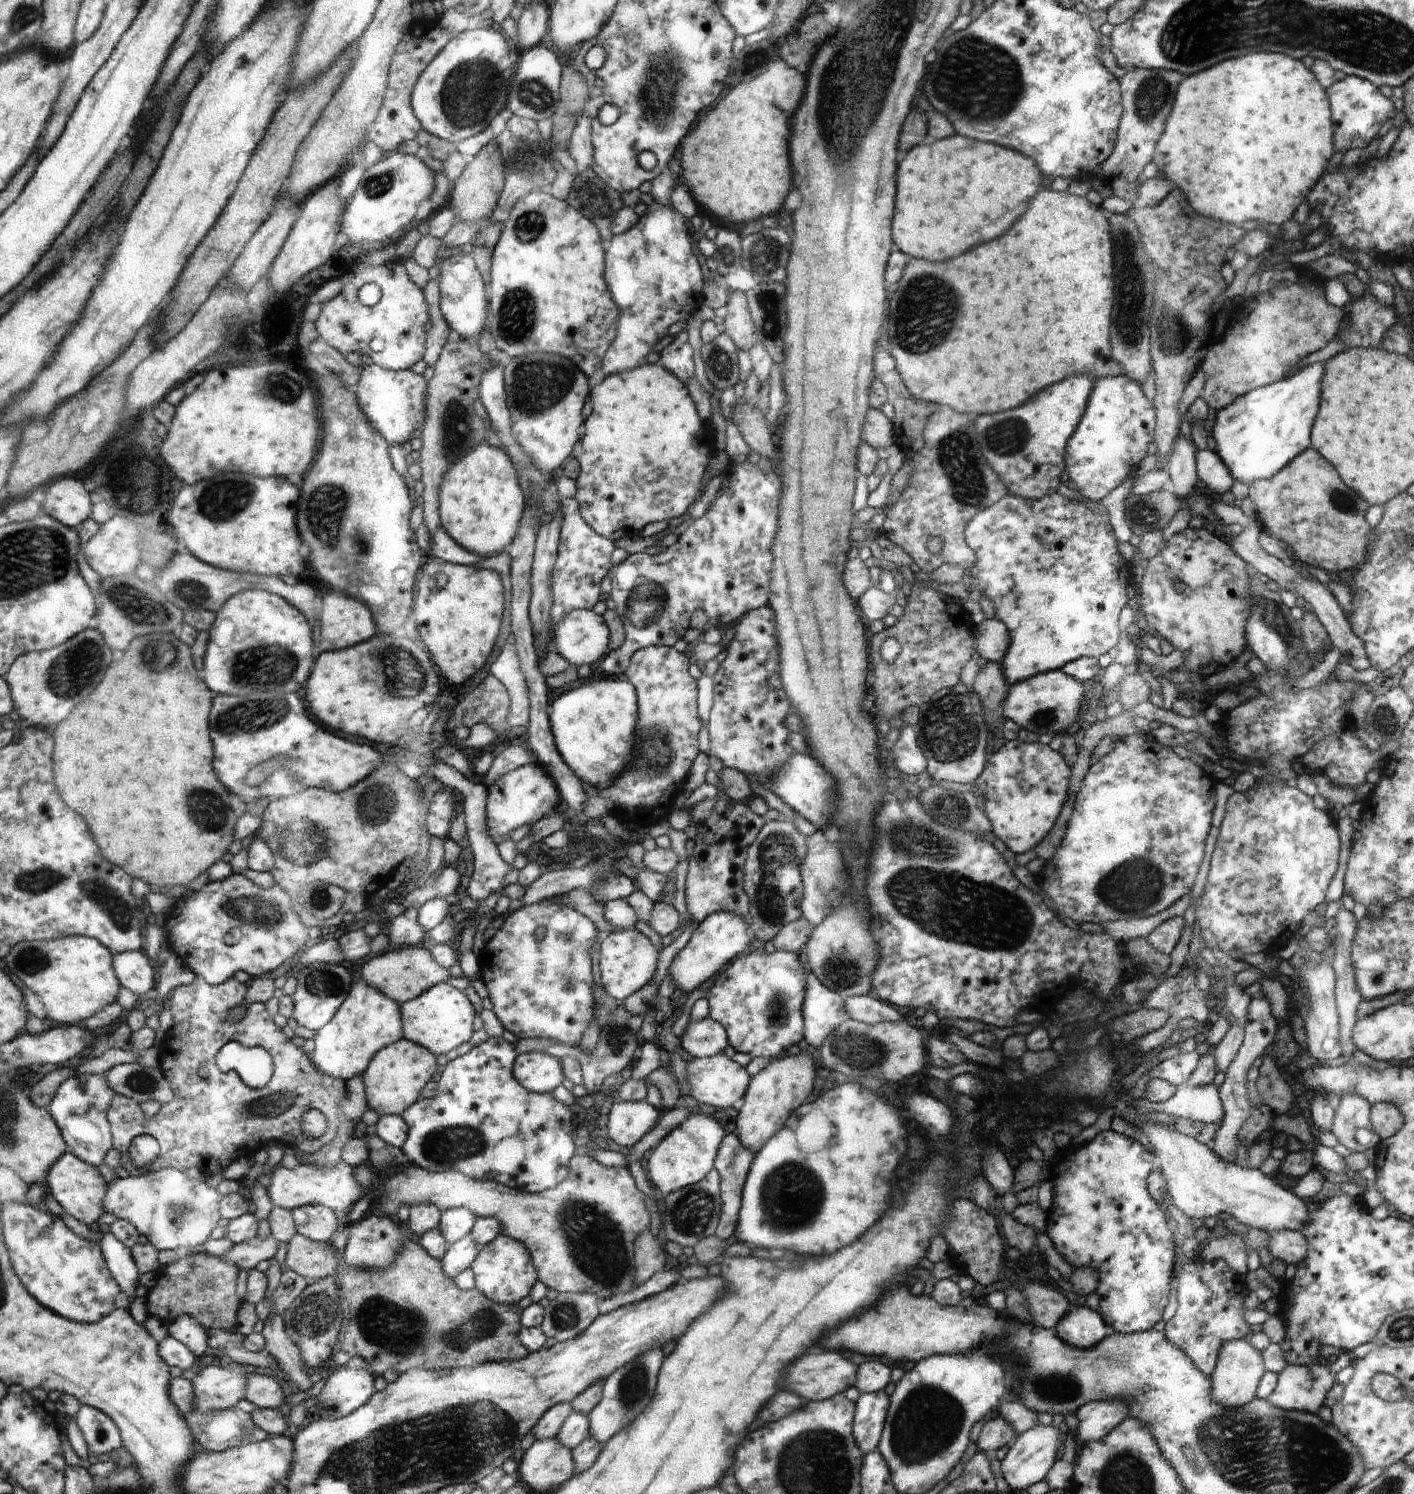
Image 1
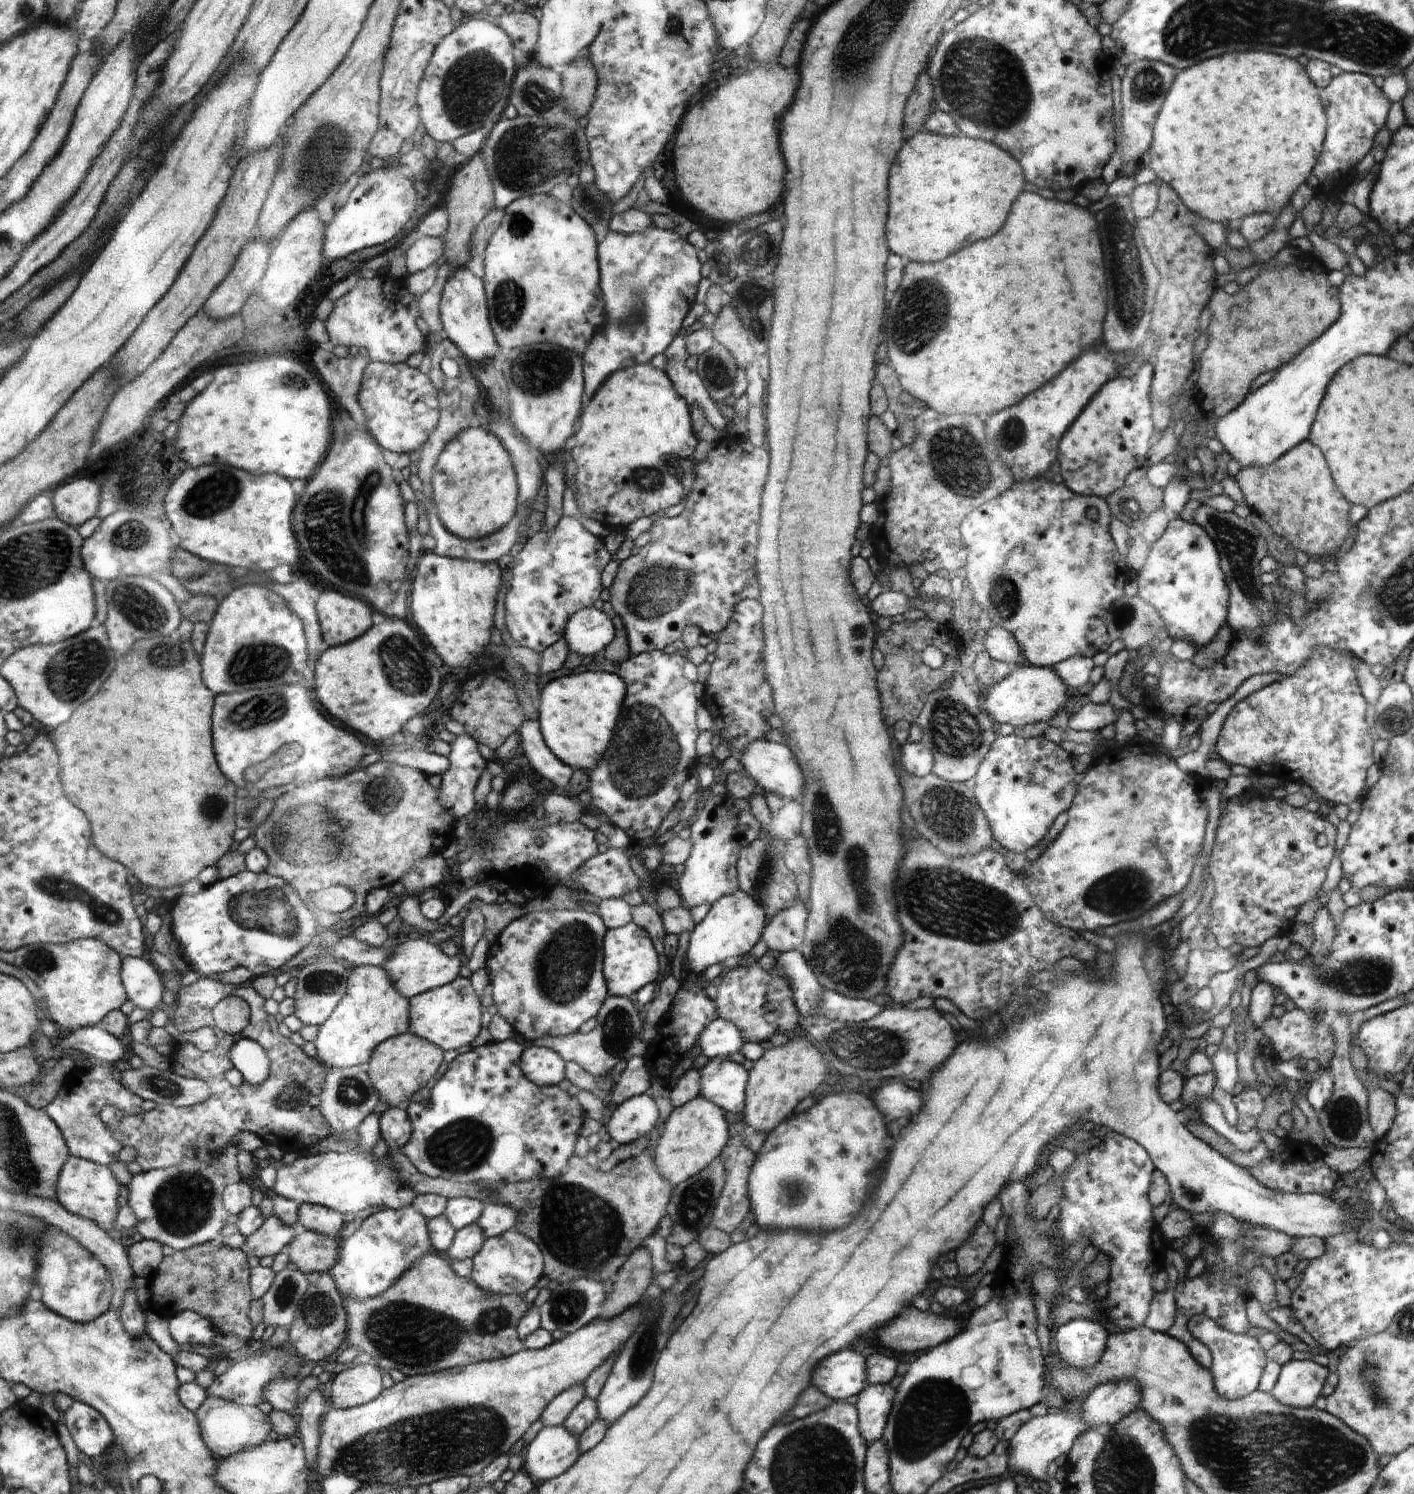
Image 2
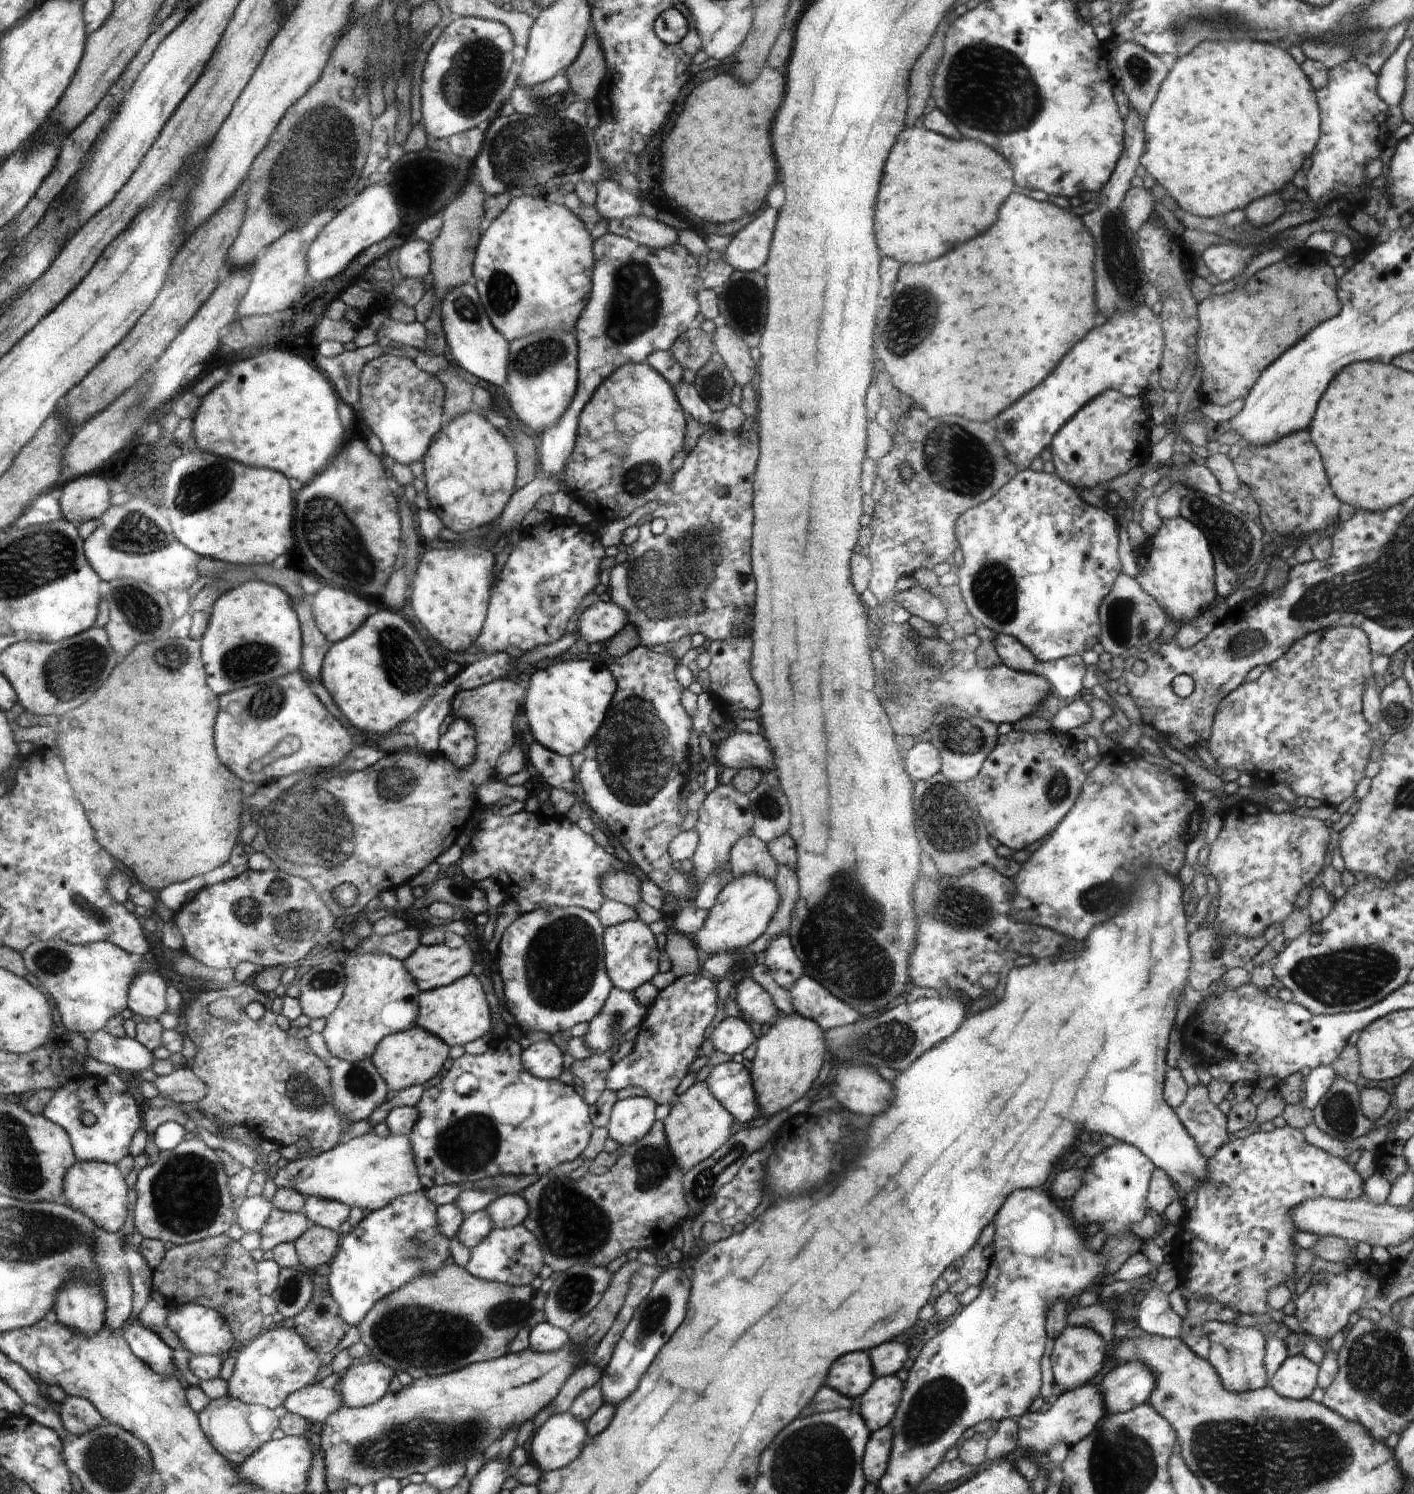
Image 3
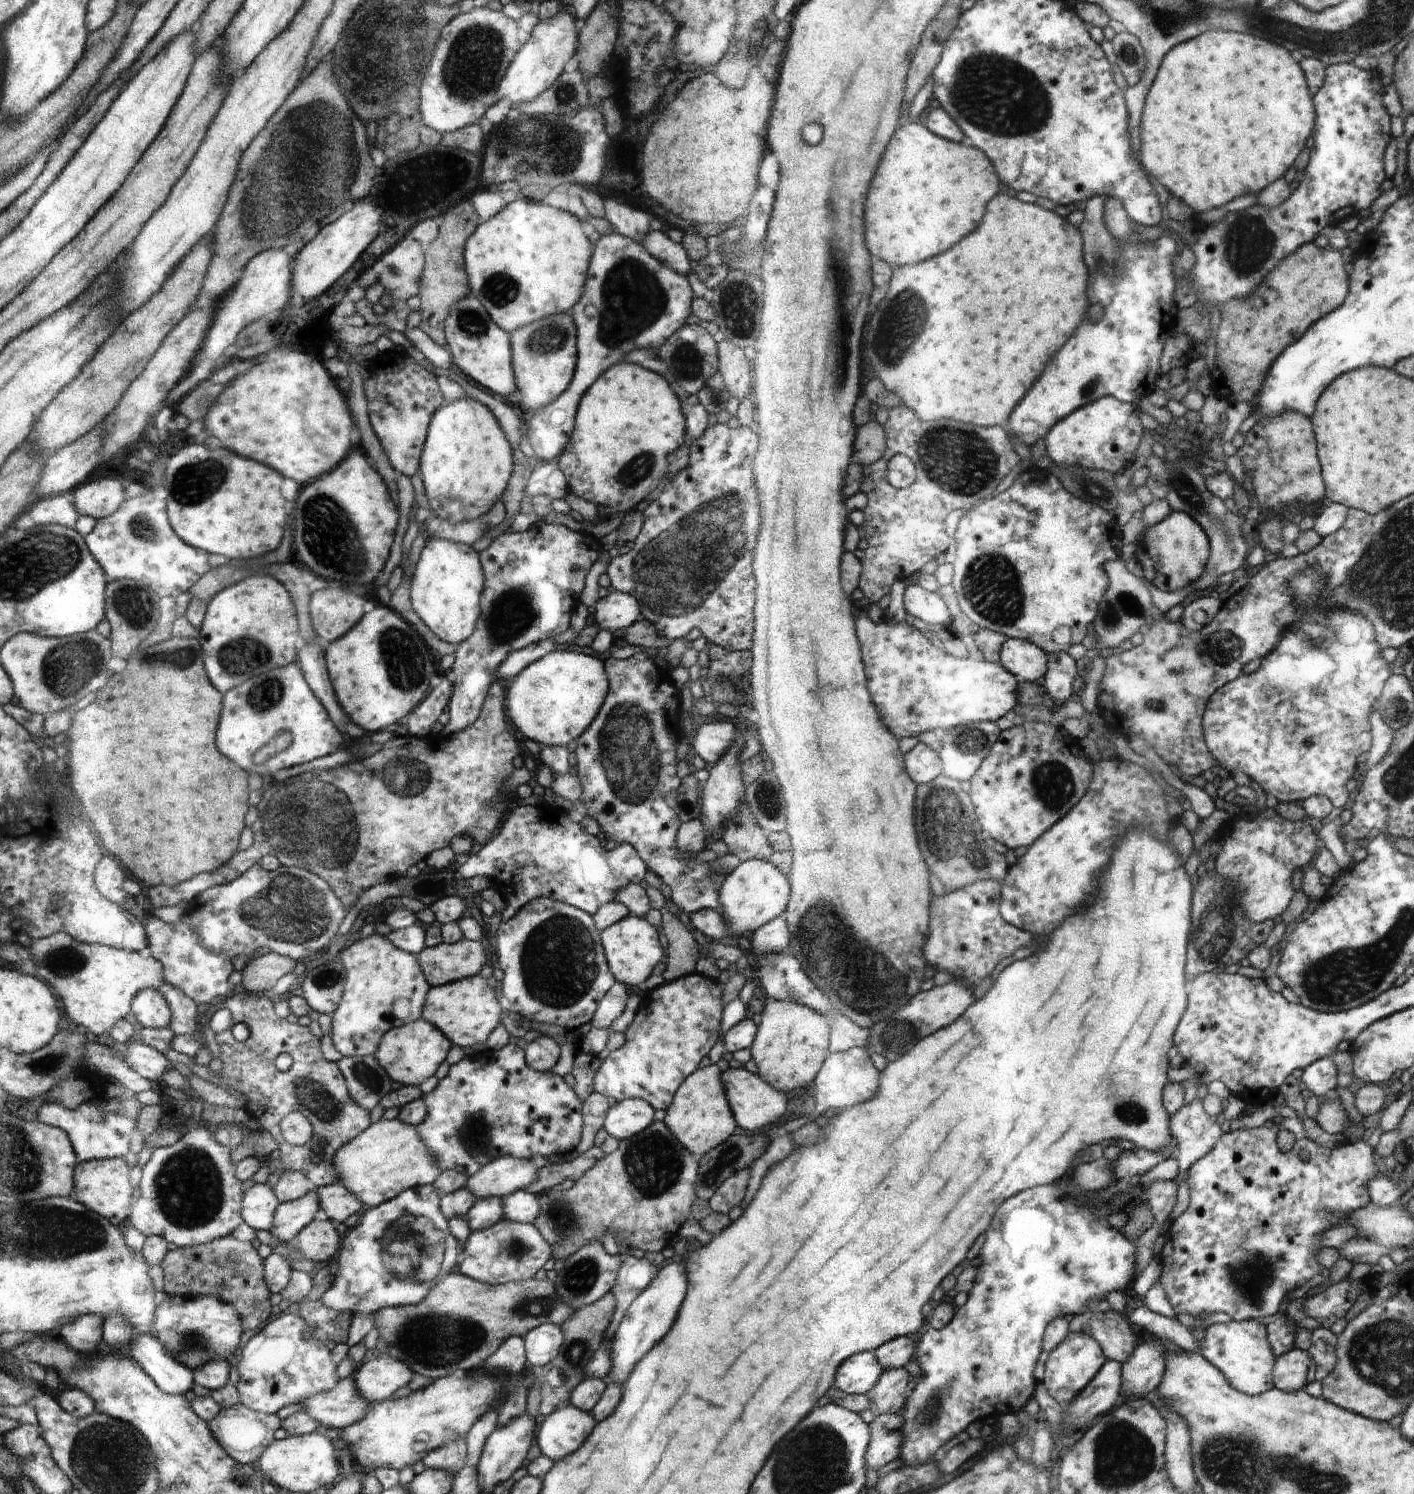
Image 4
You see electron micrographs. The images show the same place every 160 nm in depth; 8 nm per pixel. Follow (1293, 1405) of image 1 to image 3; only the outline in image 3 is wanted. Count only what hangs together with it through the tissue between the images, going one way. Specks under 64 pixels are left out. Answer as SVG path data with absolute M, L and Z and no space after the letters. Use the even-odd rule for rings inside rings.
M1304 1355L1286 1357L1270 1381L1271 1387L1295 1401L1308 1399L1317 1387L1319 1365Z

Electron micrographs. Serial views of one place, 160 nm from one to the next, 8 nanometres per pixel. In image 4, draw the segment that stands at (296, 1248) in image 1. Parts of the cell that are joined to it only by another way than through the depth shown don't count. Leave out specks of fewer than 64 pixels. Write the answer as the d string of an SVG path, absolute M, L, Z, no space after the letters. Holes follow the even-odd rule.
M313 1218L313 1222L297 1235L298 1250L312 1262L328 1264L336 1261L334 1254L340 1248L340 1236L330 1219Z

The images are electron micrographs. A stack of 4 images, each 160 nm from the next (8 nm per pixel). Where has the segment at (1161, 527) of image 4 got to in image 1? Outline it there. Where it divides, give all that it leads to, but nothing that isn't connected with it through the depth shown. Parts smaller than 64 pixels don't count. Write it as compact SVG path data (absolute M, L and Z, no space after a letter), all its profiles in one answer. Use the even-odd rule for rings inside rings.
M1203 527L1184 529L1177 536L1164 542L1159 554L1147 559L1144 575L1139 581L1136 606L1142 609L1146 622L1154 630L1157 639L1166 638L1174 648L1183 651L1188 672L1207 677L1234 662L1248 649L1245 624L1250 616L1247 601L1249 593L1248 564L1234 551L1222 536Z

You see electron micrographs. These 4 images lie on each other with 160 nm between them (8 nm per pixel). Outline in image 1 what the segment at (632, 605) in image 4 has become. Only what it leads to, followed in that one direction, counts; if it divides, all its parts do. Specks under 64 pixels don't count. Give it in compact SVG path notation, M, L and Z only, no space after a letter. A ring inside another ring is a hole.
M592 609L567 612L553 630L554 650L570 664L592 664L609 650L609 625Z

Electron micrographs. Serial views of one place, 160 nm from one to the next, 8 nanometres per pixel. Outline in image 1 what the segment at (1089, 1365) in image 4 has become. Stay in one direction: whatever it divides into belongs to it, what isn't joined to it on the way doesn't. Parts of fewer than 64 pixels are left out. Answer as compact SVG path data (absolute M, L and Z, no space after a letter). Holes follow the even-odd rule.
M1087 1305L1070 1306L1054 1330L1066 1344L1081 1349L1092 1348L1100 1343L1108 1332L1113 1332L1106 1328L1098 1311Z

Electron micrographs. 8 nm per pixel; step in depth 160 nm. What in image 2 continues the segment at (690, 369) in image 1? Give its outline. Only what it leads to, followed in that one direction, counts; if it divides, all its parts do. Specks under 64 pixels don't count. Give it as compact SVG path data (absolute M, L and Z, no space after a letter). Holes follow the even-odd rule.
M678 334L665 354L668 356L668 364L664 372L686 404L696 404L698 408L702 408L708 423L716 430L724 430L729 423L728 418L723 416L718 404L710 398L697 372L686 366L689 354L686 350L685 336Z

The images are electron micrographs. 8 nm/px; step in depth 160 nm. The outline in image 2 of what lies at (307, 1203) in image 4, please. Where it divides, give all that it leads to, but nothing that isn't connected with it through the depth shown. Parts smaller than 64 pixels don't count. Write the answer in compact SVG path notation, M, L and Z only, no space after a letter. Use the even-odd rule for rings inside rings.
M270 1216L254 1235L246 1237L240 1250L257 1262L266 1256L276 1256L289 1247L296 1236L294 1226L284 1224L276 1216Z

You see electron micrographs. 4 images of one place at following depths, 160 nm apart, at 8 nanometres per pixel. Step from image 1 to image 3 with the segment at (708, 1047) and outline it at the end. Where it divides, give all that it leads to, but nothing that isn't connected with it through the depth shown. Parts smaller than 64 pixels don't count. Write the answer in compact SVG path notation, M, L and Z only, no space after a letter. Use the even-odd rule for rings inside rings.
M721 1017L711 1033L715 1050L724 1054L740 1054L744 1052L756 1037L750 1025L740 1017Z

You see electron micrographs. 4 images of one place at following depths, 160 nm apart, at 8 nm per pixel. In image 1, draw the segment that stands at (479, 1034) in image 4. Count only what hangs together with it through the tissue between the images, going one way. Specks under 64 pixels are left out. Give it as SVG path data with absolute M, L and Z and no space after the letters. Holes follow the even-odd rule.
M438 983L424 994L401 1005L401 1020L404 1022L404 1038L430 1049L436 1056L448 1054L462 1042L470 1040L474 1007L465 995L447 983Z

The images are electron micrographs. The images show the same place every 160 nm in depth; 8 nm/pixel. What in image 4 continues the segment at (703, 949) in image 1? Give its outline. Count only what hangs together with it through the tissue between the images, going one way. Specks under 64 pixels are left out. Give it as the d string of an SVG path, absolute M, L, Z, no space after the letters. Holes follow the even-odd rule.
M748 859L741 862L732 872L728 872L720 885L719 901L721 915L729 926L732 937L746 945L746 937L765 926L782 914L792 898L792 885L788 876L770 861Z

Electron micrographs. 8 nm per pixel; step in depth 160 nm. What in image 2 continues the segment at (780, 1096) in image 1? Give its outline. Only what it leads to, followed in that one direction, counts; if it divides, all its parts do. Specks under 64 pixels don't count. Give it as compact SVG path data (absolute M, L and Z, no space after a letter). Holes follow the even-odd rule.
M804 1037L788 1040L786 1044L778 1048L771 1045L766 1046L762 1058L756 1060L749 1071L745 1111L743 1112L747 1127L756 1132L770 1133L778 1127L780 1122L794 1116L794 1112L802 1108L802 1100L808 1100L810 1096L814 1096L814 1092L818 1092L818 1088L822 1088L822 1084L826 1084L826 1076L830 1076L830 1062L824 1058L822 1052Z

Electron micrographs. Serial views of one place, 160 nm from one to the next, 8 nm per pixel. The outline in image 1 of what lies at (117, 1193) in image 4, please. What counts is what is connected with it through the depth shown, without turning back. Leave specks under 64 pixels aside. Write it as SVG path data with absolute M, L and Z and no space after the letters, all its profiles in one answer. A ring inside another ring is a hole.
M71 1150L59 1160L58 1164L50 1169L49 1186L59 1204L68 1213L71 1213L86 1224L97 1223L100 1220L100 1216L107 1212L105 1200L109 1194L111 1184L104 1178L99 1167L82 1160Z

